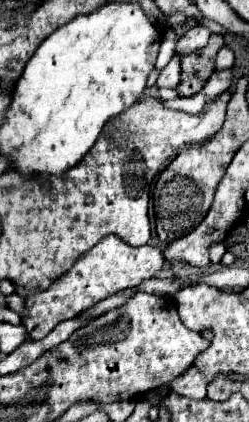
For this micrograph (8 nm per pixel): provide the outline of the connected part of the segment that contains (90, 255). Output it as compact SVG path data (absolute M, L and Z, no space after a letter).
M115 234L101 238L89 252L81 254L75 260L75 264L71 266L71 270L67 270L63 276L59 276L47 290L27 298L27 310L23 316L23 324L25 324L31 340L39 340L39 338L47 336L49 330L53 330L53 326L57 326L61 320L75 318L81 310L91 308L99 300L115 294L119 290L133 288L139 282L157 276L163 262L165 262L165 258L157 246L145 244L145 246L135 248L135 246L129 246L127 242L123 242Z

